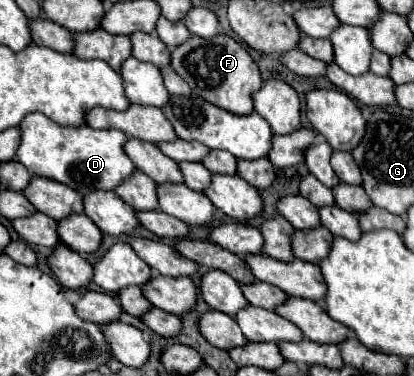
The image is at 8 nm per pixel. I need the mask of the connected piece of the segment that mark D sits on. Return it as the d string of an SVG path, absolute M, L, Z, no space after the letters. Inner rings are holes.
M27 114L23 122L19 124L21 130L21 144L17 150L17 160L33 174L33 176L45 176L51 180L57 180L79 194L87 194L93 188L95 190L115 190L121 180L133 174L135 166L131 164L129 156L123 152L123 144L127 136L121 130L95 130L89 126L81 126L79 130L71 130L71 126L59 126L57 122L51 122L43 114Z

